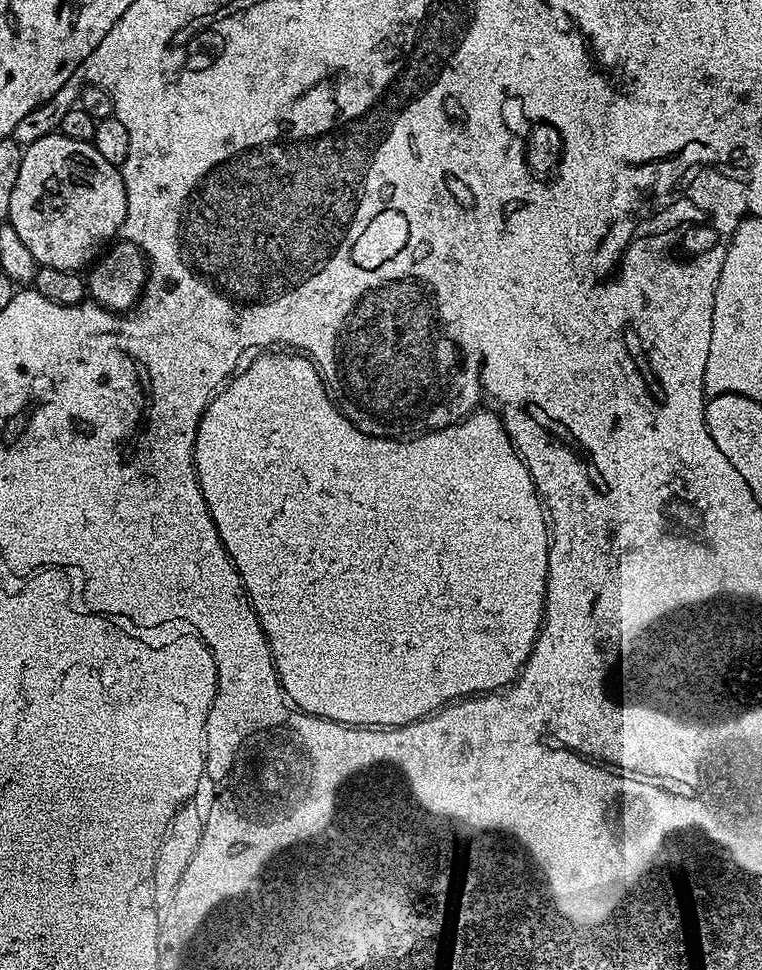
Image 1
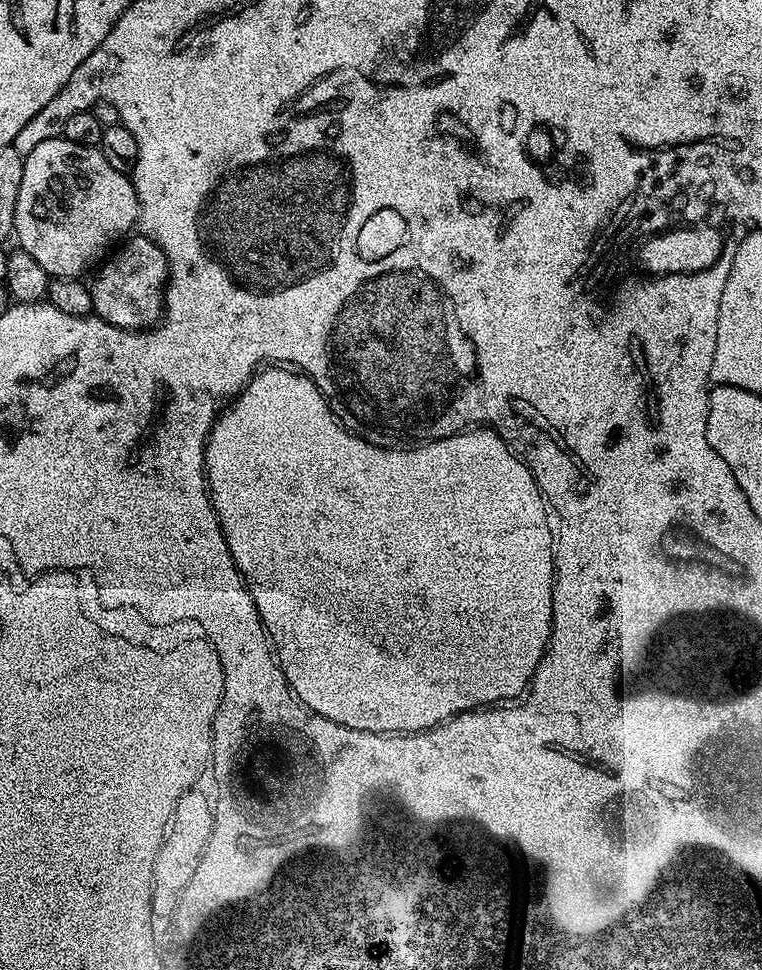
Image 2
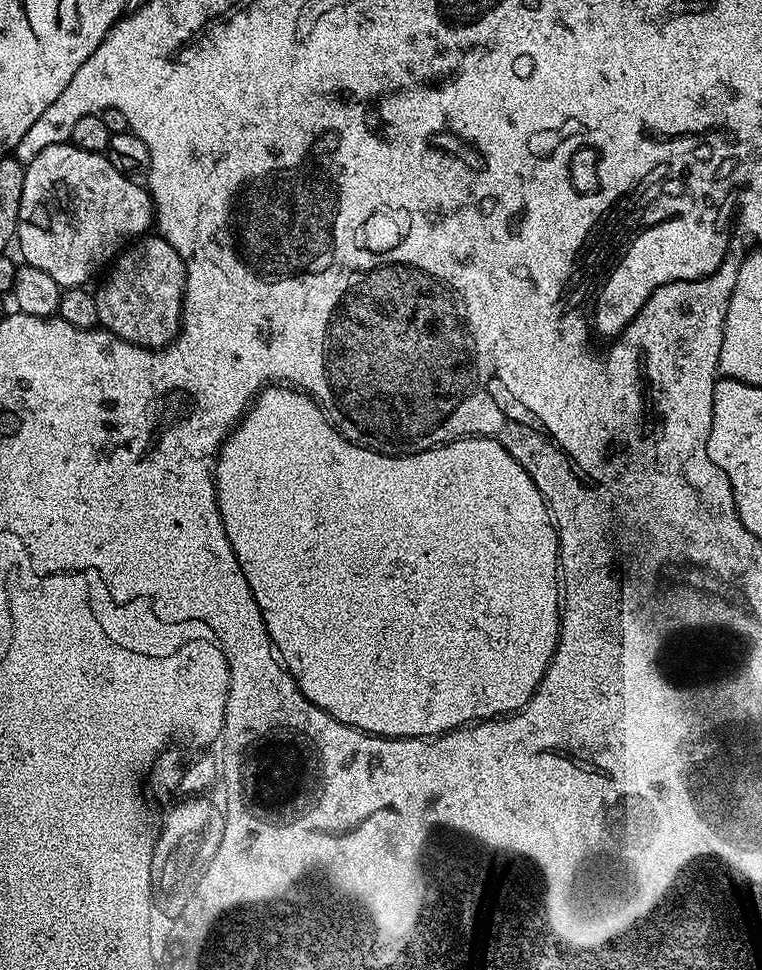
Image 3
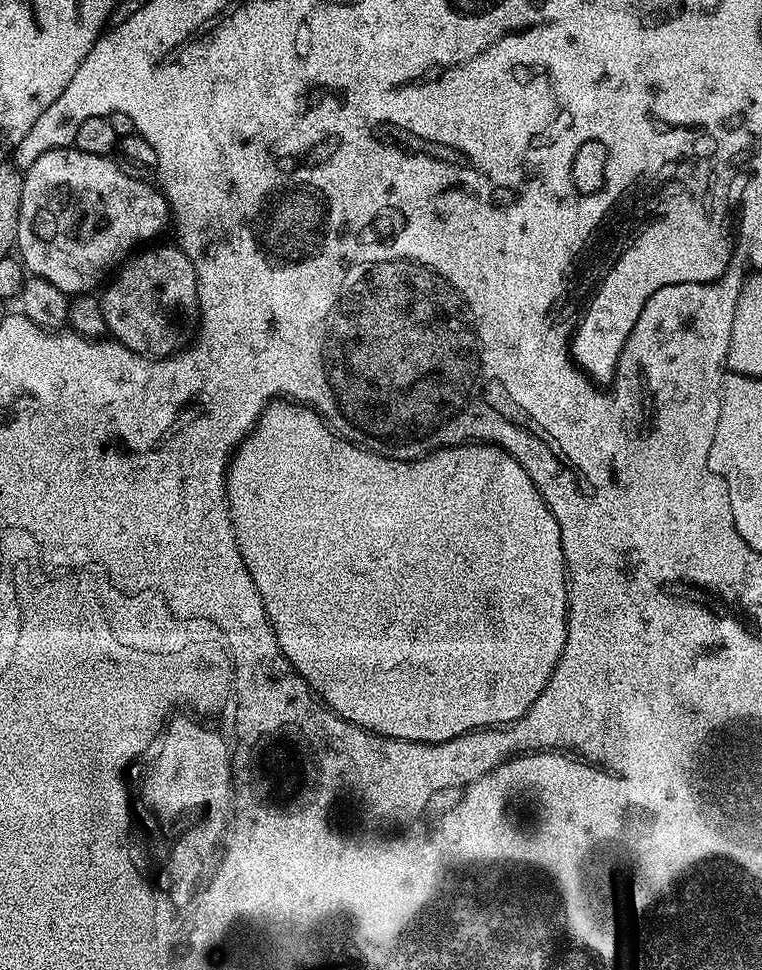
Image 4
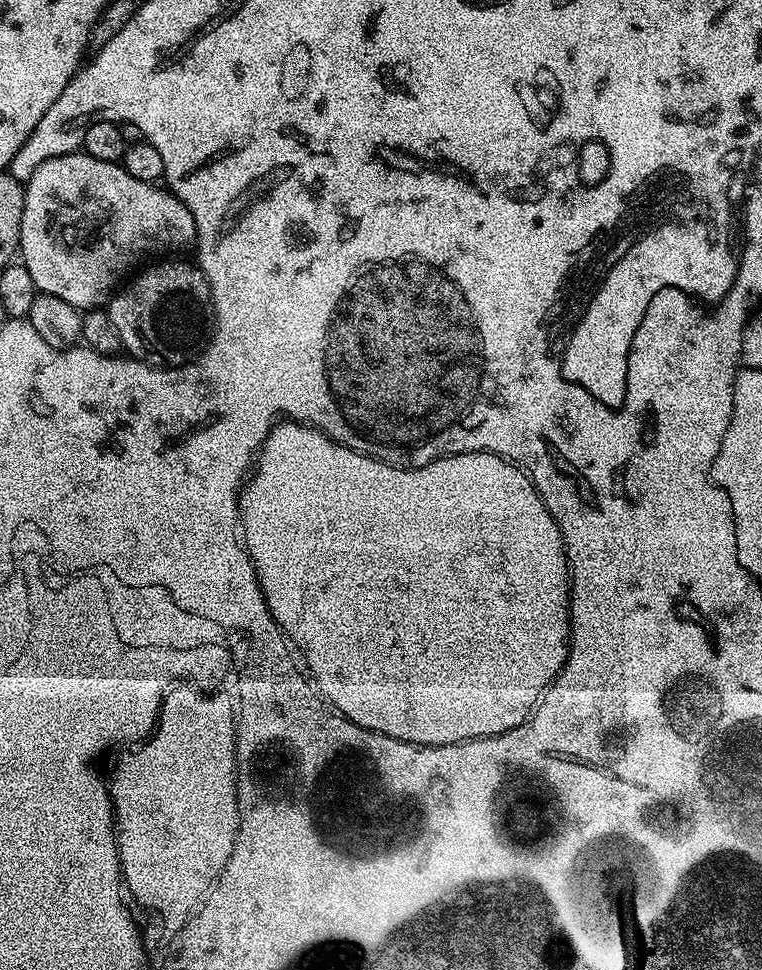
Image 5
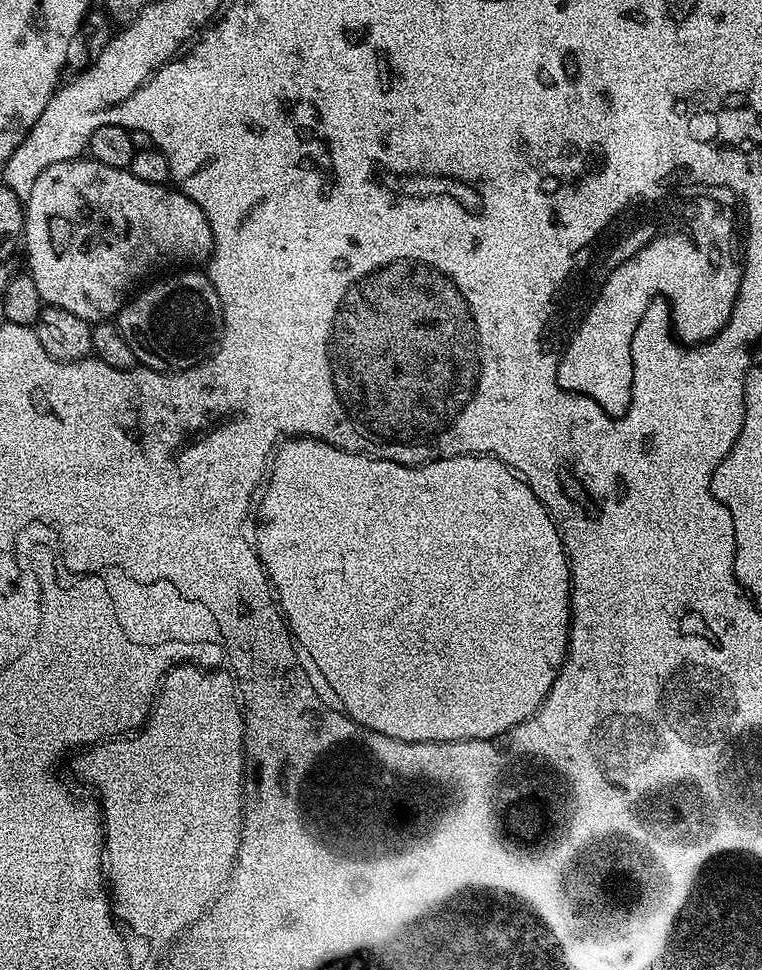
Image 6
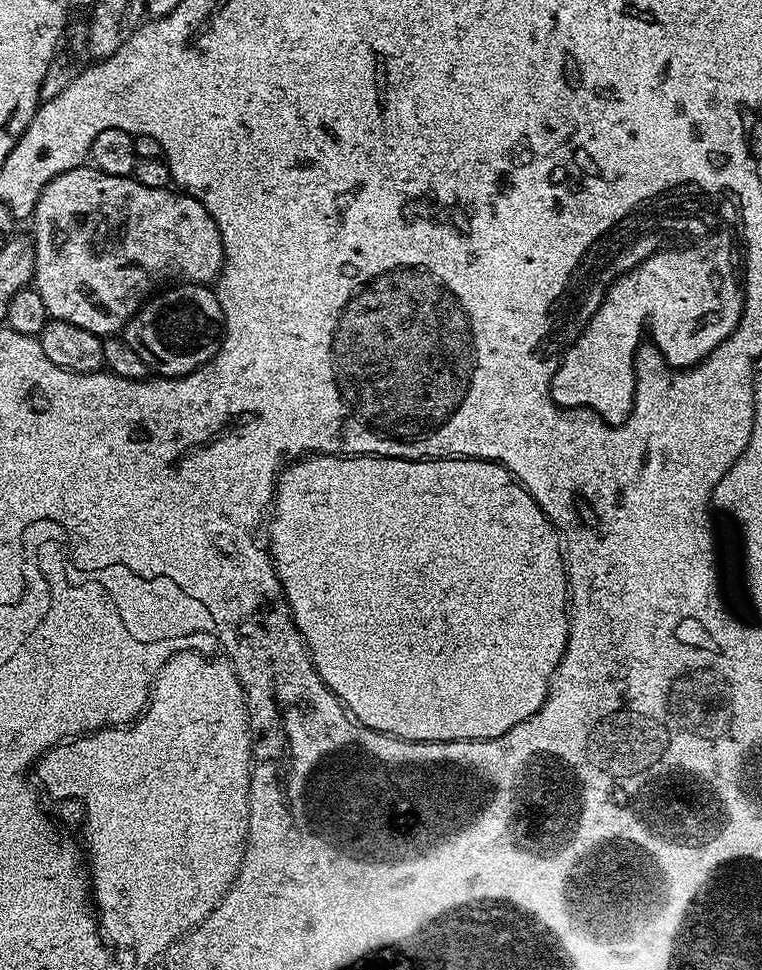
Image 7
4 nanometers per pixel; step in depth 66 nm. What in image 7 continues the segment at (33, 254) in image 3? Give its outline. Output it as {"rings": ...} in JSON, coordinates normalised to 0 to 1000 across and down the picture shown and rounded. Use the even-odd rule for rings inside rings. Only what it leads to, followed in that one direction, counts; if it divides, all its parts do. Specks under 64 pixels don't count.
{"rings":[[[106,171],[97,175],[87,175],[76,179],[52,198],[47,214],[39,224],[39,242],[47,258],[47,288],[45,296],[50,303],[55,303],[55,311],[60,311],[60,320],[64,327],[81,332],[92,332],[97,336],[108,336],[108,340],[118,340],[118,344],[140,348],[161,343],[171,328],[188,315],[189,310],[196,308],[206,299],[224,294],[227,291],[243,293],[277,294],[287,286],[289,276],[294,273],[294,255],[291,254],[291,241],[281,229],[281,225],[253,202],[248,202],[235,196],[220,194],[198,194],[186,192],[173,181],[151,181],[139,179],[134,175],[119,171]]]}

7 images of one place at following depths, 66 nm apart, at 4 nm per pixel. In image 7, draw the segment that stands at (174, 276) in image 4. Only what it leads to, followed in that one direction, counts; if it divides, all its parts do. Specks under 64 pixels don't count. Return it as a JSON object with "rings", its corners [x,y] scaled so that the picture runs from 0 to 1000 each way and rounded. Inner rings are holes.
{"rings":[[[231,291],[189,310],[164,336],[160,349],[206,389],[247,388],[286,365],[294,352],[291,315],[274,294]]]}

